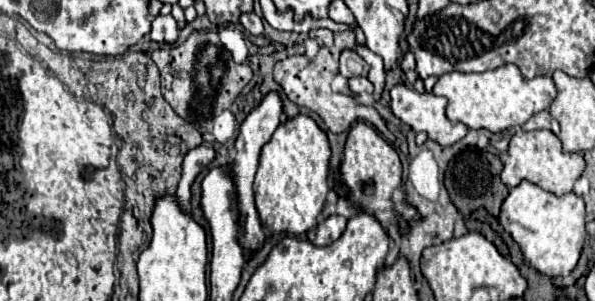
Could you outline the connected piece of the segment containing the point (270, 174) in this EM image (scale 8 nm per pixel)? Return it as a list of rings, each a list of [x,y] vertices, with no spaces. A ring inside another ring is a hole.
[[[297,115],[277,127],[271,141],[261,149],[259,169],[253,181],[257,213],[263,221],[269,223],[271,233],[301,235],[317,225],[317,217],[329,193],[329,157],[331,157],[331,149],[329,149],[327,133],[309,115]]]

